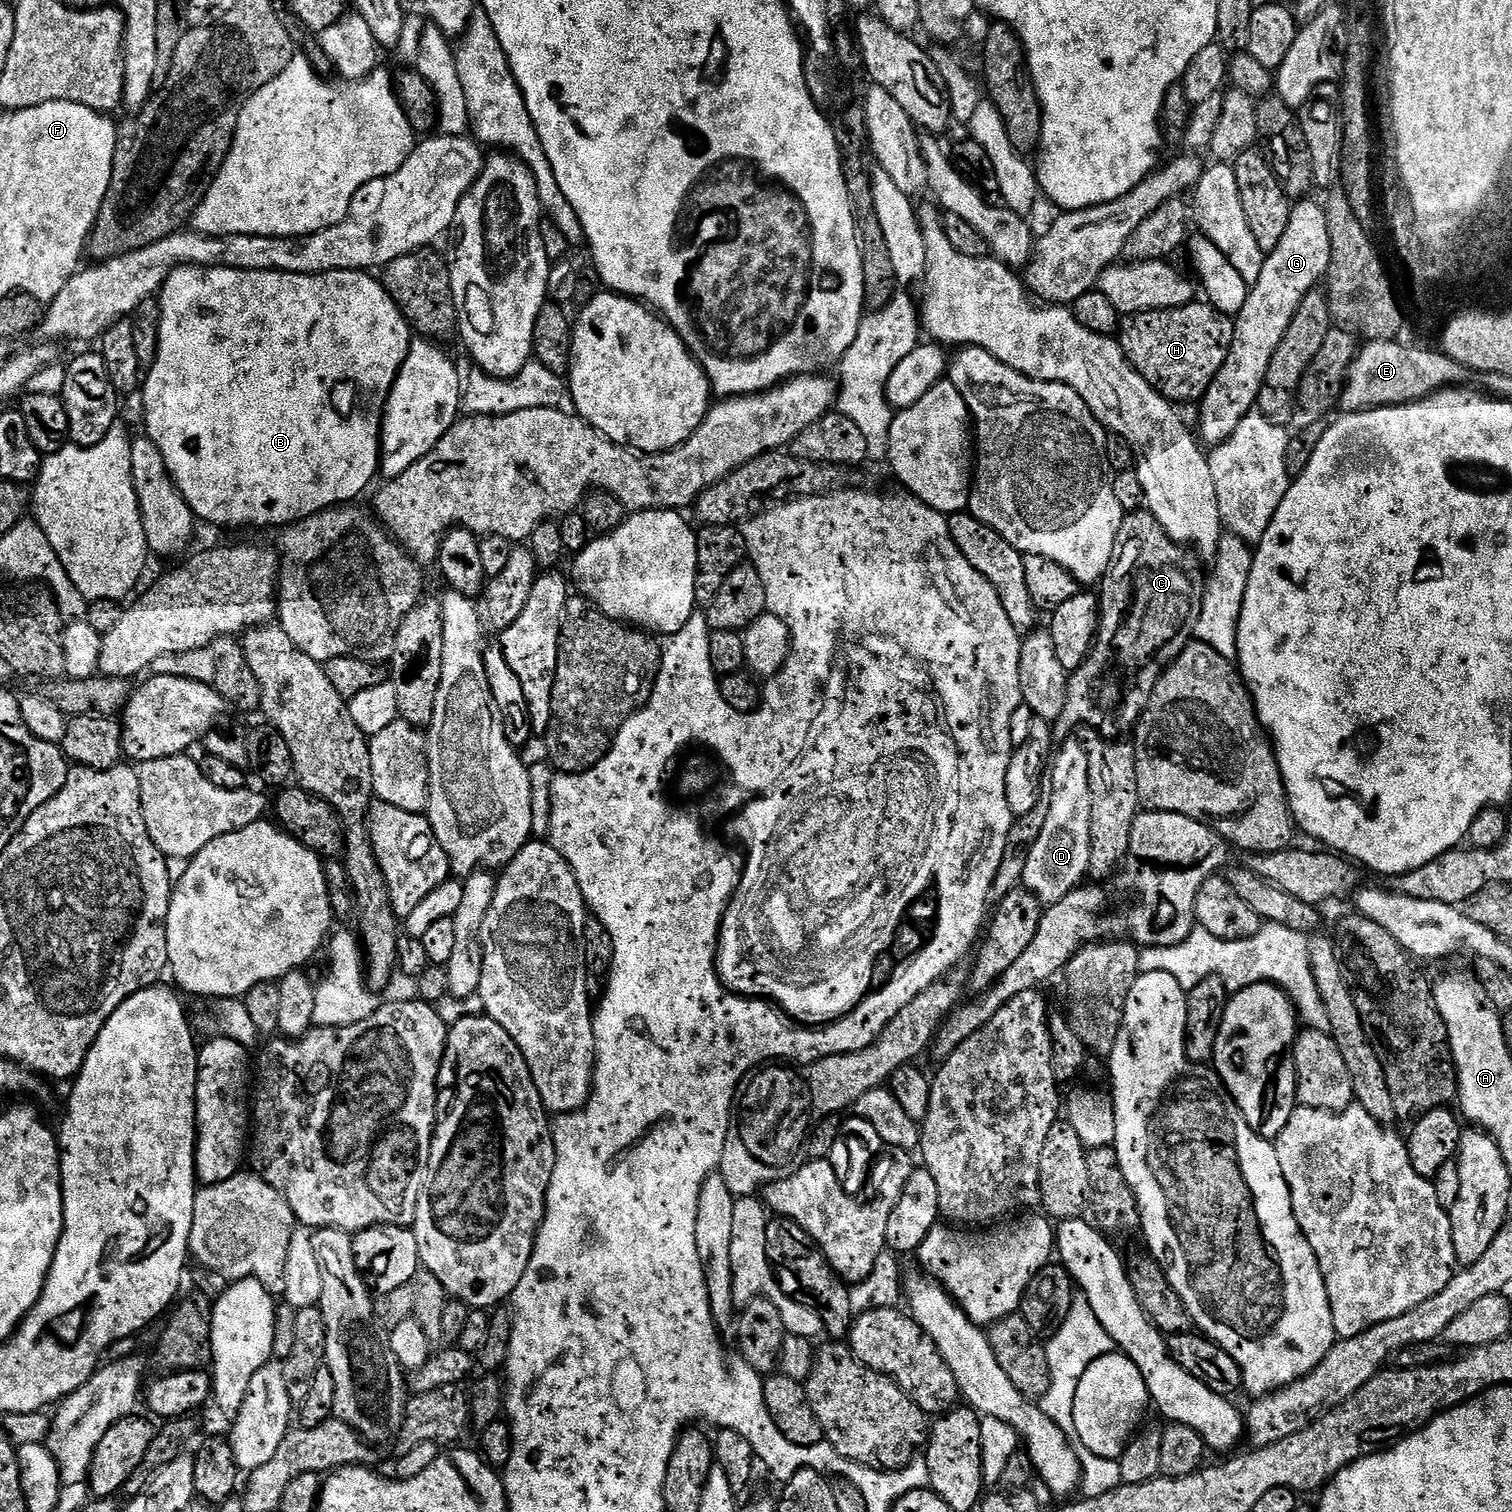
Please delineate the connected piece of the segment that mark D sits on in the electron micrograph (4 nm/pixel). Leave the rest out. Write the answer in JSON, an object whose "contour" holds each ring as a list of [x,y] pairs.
{"contour":[[[1069,738],[1063,741],[1059,748],[1060,753],[1057,754],[1056,761],[1053,764],[1051,761],[1050,764],[1050,777],[1053,782],[1050,812],[1038,840],[1029,851],[1022,881],[1023,887],[1029,888],[1044,906],[1066,898],[1066,894],[1081,887],[1082,881],[1088,876],[1090,866],[1090,762],[1086,758],[1086,750],[1079,739]]]}

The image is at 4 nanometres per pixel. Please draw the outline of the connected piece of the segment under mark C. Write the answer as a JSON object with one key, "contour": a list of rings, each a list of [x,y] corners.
{"contour":[[[1141,510],[1141,512],[1129,511],[1124,517],[1122,526],[1118,530],[1118,538],[1116,539],[1116,554],[1112,561],[1111,568],[1098,585],[1098,599],[1100,602],[1100,631],[1097,633],[1095,644],[1092,645],[1092,653],[1085,661],[1085,675],[1090,682],[1090,698],[1092,699],[1092,707],[1097,713],[1100,712],[1104,716],[1109,716],[1114,723],[1120,728],[1135,729],[1136,723],[1140,721],[1140,715],[1146,710],[1146,706],[1150,702],[1150,698],[1154,694],[1154,686],[1160,681],[1160,676],[1164,669],[1168,667],[1172,661],[1178,658],[1178,654],[1193,639],[1196,631],[1196,620],[1200,617],[1200,611],[1204,605],[1204,590],[1206,587],[1206,572],[1202,567],[1201,561],[1195,552],[1189,550],[1185,545],[1176,544],[1166,534],[1166,530],[1162,530],[1162,526],[1154,519],[1151,512]]]}

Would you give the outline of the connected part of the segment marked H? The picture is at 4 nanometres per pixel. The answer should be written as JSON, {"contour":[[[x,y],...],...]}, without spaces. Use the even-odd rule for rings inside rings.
{"contour":[[[1193,302],[1181,308],[1167,308],[1161,312],[1138,312],[1128,314],[1121,319],[1118,329],[1120,348],[1129,362],[1150,382],[1150,386],[1163,394],[1167,400],[1177,405],[1199,402],[1204,399],[1210,382],[1214,382],[1214,374],[1222,370],[1222,362],[1226,362],[1226,354],[1230,350],[1230,342],[1236,329],[1233,317],[1220,312],[1210,303]]]}

